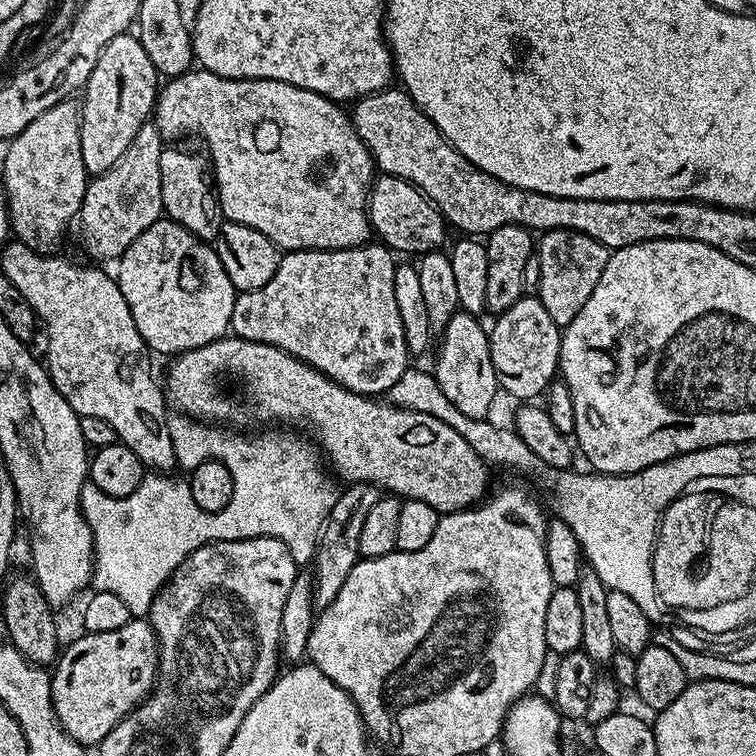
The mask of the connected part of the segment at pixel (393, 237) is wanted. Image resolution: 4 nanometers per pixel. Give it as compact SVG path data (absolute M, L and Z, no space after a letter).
M380 174L375 177L372 190L368 194L367 214L373 233L397 253L423 254L439 249L444 240L444 215L413 184L397 176Z

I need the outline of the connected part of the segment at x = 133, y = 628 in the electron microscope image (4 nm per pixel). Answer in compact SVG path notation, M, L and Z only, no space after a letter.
M133 618L117 628L108 626L103 630L88 630L72 645L61 651L51 669L52 701L61 726L80 744L98 746L122 722L124 716L134 711L150 695L156 686L156 673L160 670L162 645L156 641L156 632L144 618Z

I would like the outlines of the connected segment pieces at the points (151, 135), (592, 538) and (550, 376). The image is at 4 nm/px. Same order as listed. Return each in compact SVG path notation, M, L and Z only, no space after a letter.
M146 122L143 126L141 126L138 130L138 134L134 136L133 142L130 142L130 145L126 148L125 154L123 154L122 158L118 160L118 162L110 168L110 170L106 172L99 173L95 175L88 183L86 194L83 196L83 204L80 207L80 215L78 217L78 225L80 224L82 228L82 240L84 242L85 250L96 260L96 262L104 262L100 260L112 260L115 261L119 259L119 256L125 252L126 249L129 248L130 243L134 242L134 239L138 238L138 235L142 232L142 230L148 229L150 226L154 224L157 220L161 219L163 215L162 208L162 190L160 186L160 154L164 147L164 139L160 134L160 131L156 128L155 123Z
M696 452L682 454L670 458L666 462L658 462L646 470L631 472L625 476L606 476L595 470L588 472L578 470L574 476L563 476L560 485L560 509L564 512L562 519L568 523L570 530L578 538L583 557L590 563L591 571L598 574L598 578L604 583L605 588L613 592L630 594L634 602L646 602L654 596L652 590L652 576L654 576L654 560L650 556L650 542L652 538L652 524L658 522L660 506L668 502L668 498L676 496L676 480L680 480L680 490L684 486L682 482L682 458L688 460L688 480L696 478Z
M525 294L521 296L518 302L514 302L514 306L510 306L510 310L499 313L495 317L496 320L490 324L488 332L488 345L490 346L490 358L494 362L494 370L496 378L501 389L504 388L512 396L517 396L517 401L532 402L537 399L536 395L543 393L548 385L554 380L560 366L560 338L562 330L554 322L554 318L550 318L550 314L546 310L546 306L542 306L542 302L535 295Z

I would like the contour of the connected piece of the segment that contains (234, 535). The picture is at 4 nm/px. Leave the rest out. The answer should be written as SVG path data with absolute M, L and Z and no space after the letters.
M183 414L171 415L168 425L171 442L210 442L210 454L218 454L217 460L231 474L230 502L222 510L208 516L212 544L274 537L286 544L297 565L304 566L315 557L322 530L340 490L313 445L311 447L306 441L290 434L241 434L190 419Z

